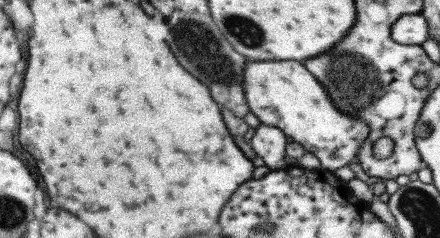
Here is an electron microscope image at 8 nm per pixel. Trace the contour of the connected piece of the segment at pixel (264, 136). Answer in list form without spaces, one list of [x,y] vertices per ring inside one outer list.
[[[259,123],[254,129],[249,145],[267,168],[279,170],[286,167],[283,160],[287,145],[285,138],[286,135],[280,129]]]

